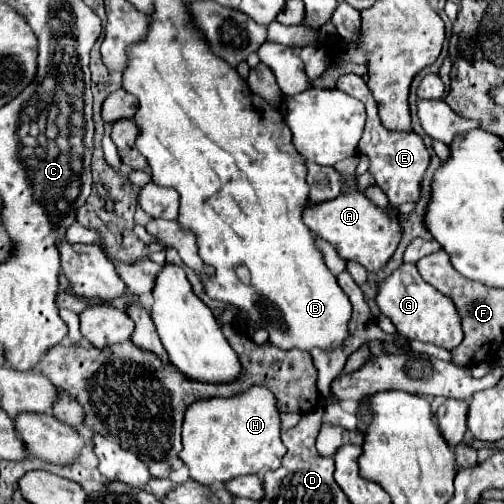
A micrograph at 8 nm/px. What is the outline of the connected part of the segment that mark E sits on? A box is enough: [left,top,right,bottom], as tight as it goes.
[338,73,430,205]

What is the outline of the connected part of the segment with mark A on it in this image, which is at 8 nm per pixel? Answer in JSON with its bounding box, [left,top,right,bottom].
[302,191,402,271]

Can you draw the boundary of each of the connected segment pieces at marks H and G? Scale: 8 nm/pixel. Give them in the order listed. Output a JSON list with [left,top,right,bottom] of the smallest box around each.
[[180,387,286,485],[376,263,462,349]]

